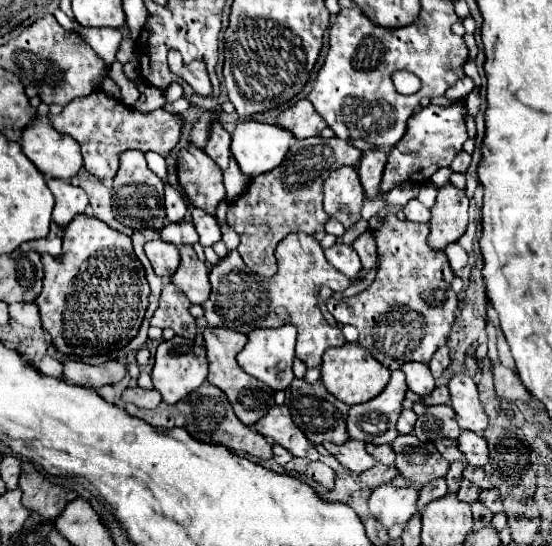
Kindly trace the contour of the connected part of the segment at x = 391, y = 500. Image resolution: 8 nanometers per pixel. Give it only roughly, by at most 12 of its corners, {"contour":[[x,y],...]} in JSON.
{"contour":[[379,485],[369,509],[385,529],[413,517],[417,489]]}

